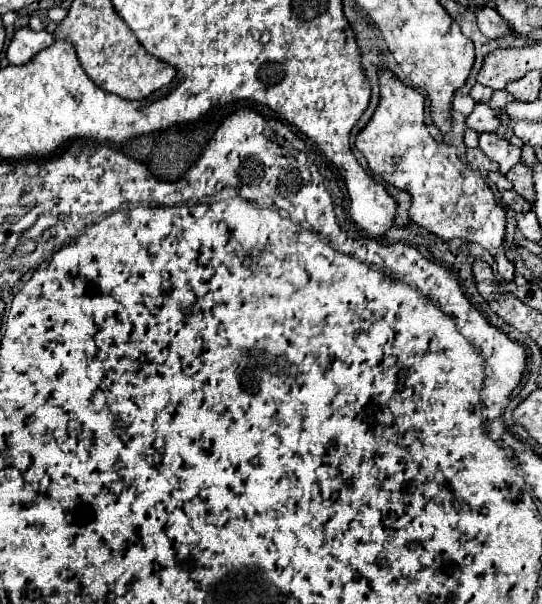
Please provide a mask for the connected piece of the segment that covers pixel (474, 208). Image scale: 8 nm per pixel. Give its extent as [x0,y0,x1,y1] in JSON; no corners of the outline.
[355,71,513,281]

